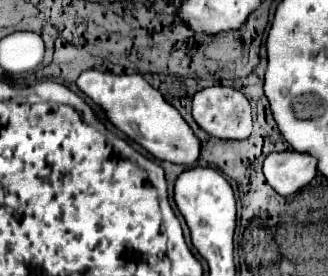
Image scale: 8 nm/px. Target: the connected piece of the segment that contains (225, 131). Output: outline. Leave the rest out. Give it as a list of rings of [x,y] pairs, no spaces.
[[[214,85],[214,87],[200,89],[192,99],[192,117],[200,129],[204,129],[208,135],[216,139],[246,139],[252,131],[250,103],[240,91],[232,87]]]

